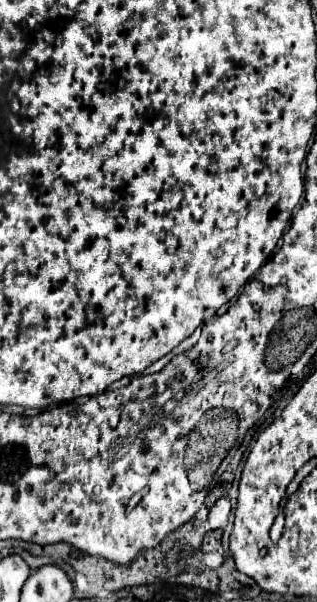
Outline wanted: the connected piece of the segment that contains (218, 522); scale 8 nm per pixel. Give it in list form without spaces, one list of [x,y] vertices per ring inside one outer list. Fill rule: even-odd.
[[[219,498],[213,508],[209,510],[209,516],[207,516],[207,522],[211,526],[211,530],[215,528],[223,528],[227,524],[227,518],[229,518],[229,510],[231,510],[231,504],[227,498]]]

